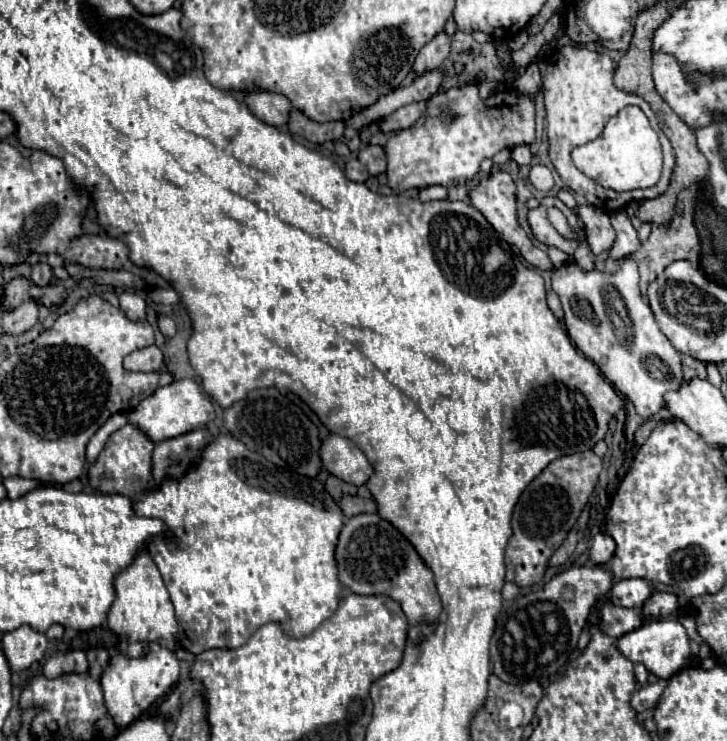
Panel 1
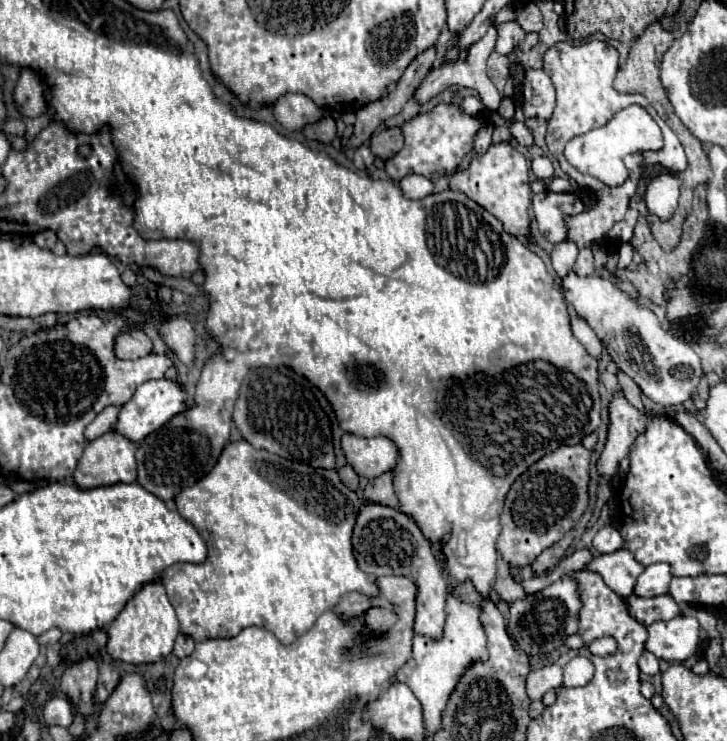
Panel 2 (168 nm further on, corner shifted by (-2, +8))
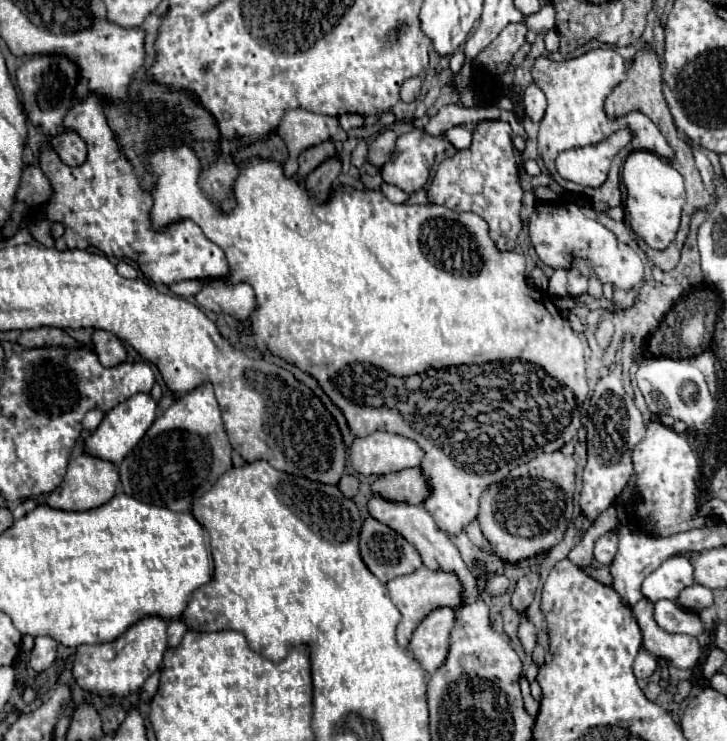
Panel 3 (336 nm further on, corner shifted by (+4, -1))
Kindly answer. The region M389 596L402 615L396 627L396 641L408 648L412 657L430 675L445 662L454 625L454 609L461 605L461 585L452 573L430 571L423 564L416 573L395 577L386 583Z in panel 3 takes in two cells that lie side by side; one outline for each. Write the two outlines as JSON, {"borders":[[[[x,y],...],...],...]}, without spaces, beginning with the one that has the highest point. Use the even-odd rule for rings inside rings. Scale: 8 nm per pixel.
{"borders":[[[[423,564],[416,573],[395,577],[386,583],[389,596],[402,615],[401,622],[396,627],[396,641],[401,648],[408,648],[410,637],[428,613],[437,607],[456,609],[461,605],[461,585],[452,573],[430,571]]],[[[437,607],[423,618],[410,637],[408,651],[428,675],[445,662],[454,619],[451,607]]]]}

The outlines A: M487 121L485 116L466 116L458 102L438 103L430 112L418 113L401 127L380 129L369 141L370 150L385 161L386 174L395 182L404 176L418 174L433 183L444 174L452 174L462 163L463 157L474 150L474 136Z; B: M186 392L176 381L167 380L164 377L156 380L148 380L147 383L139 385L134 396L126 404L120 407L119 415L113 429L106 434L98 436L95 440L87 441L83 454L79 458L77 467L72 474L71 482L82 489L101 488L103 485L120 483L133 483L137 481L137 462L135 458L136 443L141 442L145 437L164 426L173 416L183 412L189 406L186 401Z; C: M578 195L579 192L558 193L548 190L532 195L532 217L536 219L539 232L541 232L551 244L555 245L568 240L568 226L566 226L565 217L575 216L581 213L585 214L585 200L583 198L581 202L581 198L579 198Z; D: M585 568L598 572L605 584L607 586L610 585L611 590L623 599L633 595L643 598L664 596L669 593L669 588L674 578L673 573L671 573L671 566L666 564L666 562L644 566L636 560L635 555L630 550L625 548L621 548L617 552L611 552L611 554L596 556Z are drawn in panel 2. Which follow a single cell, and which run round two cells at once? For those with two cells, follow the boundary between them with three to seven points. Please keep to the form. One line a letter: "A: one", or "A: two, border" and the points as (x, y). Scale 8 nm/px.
A: two, border (401, 127), (403, 144), (398, 151), (385, 161)
B: two, border (111, 429), (120, 432), (135, 443)
C: one
D: two, border (646, 566), (636, 578), (634, 594)

